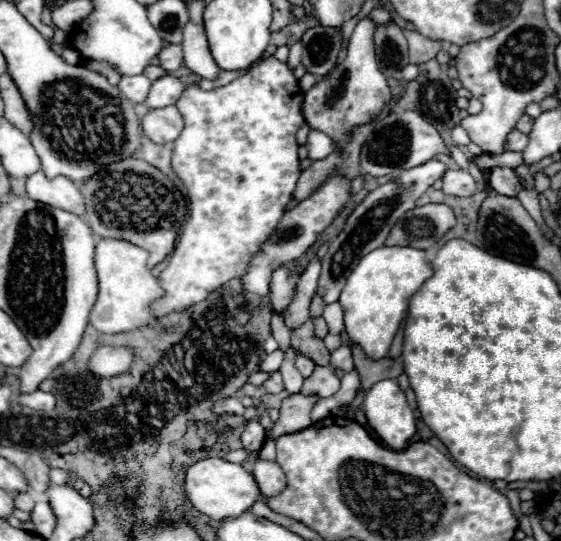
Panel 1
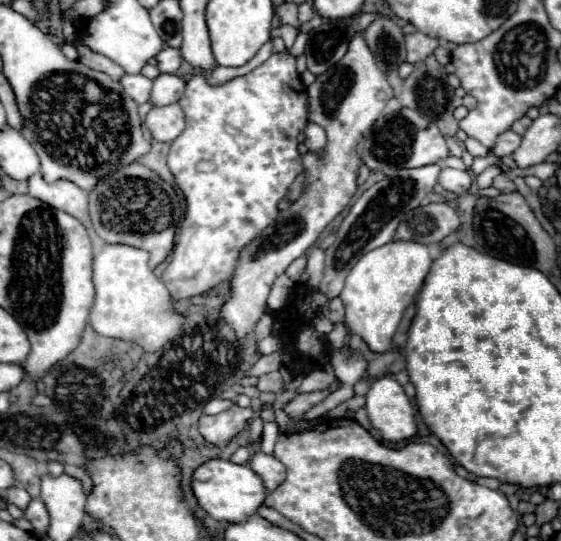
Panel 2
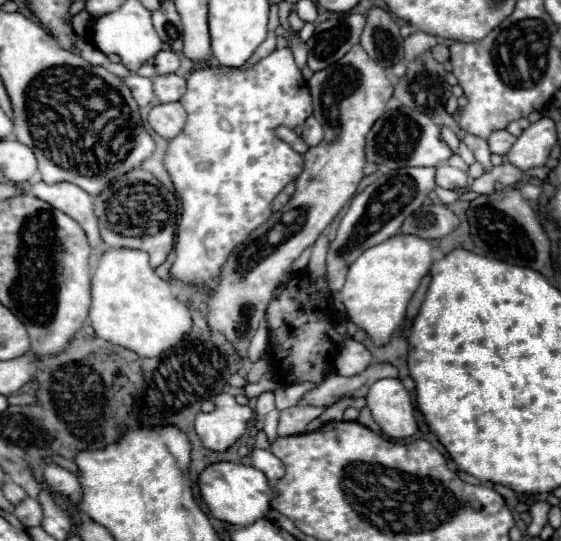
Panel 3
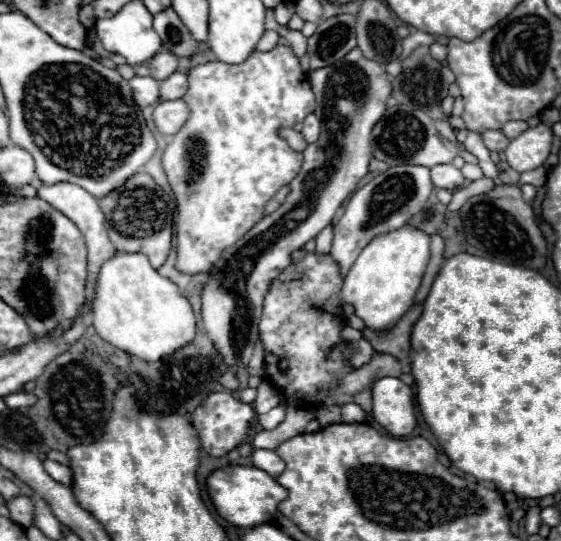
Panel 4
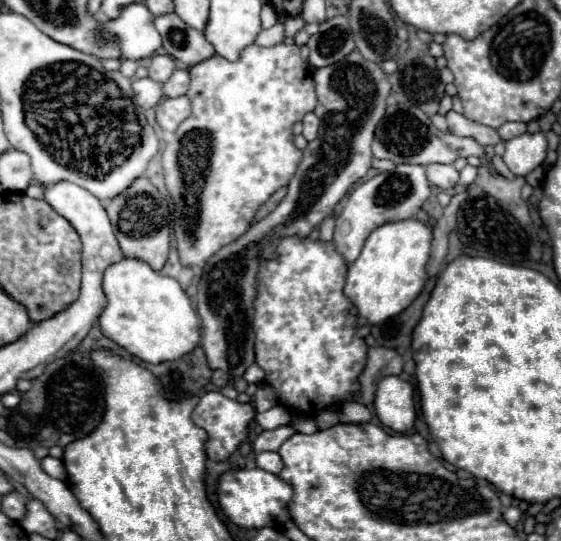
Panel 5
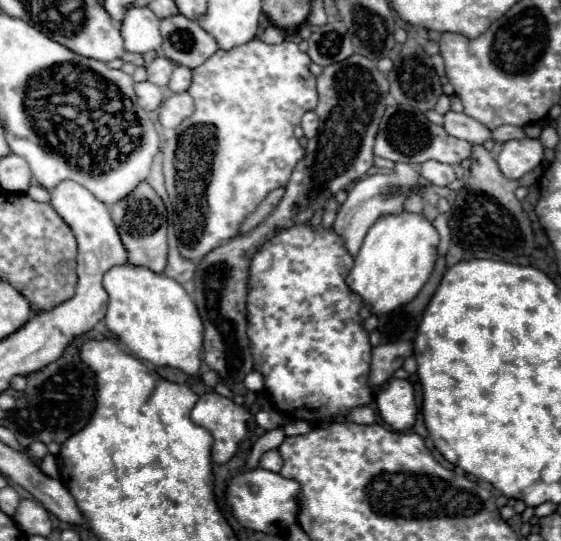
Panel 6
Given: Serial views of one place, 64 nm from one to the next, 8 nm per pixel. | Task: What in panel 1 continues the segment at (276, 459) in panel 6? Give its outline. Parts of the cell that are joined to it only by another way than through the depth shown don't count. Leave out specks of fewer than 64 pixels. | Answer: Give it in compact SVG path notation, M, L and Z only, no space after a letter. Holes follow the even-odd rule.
M258 458L256 464L254 464L252 474L258 480L260 492L264 496L276 496L278 492L282 492L286 488L286 476L284 476L282 468L276 462Z

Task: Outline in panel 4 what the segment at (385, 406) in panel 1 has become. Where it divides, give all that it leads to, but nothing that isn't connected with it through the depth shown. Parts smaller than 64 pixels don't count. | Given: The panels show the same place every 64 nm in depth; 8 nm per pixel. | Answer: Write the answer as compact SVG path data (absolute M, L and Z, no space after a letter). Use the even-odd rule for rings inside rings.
M380 378L372 388L374 420L392 436L408 436L416 426L412 388L398 378Z

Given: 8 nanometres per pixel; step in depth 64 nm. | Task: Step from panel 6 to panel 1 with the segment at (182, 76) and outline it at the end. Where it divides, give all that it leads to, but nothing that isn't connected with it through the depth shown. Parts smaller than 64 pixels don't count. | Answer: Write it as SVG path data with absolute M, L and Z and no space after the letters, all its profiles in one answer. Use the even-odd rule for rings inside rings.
M164 74L162 78L152 82L150 94L146 98L146 106L148 108L164 108L170 104L176 104L176 100L180 98L180 94L184 92L184 84L180 82L180 78L172 76L172 74Z

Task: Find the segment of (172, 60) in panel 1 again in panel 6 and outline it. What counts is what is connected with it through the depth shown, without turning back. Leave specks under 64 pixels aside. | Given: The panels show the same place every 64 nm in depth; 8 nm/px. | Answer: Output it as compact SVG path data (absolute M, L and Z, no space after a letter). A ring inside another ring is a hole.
M154 58L148 66L146 66L146 72L148 72L148 82L156 84L156 86L166 86L168 80L170 80L170 74L172 74L172 68L174 64L168 60L168 58Z

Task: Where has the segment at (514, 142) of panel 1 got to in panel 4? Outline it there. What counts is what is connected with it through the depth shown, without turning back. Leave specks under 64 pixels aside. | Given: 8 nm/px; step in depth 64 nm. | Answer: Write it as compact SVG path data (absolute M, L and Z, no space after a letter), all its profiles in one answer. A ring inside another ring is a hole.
M484 130L484 132L480 132L480 136L482 136L486 148L488 150L496 150L496 152L504 150L508 146L508 142L510 142L500 130Z

